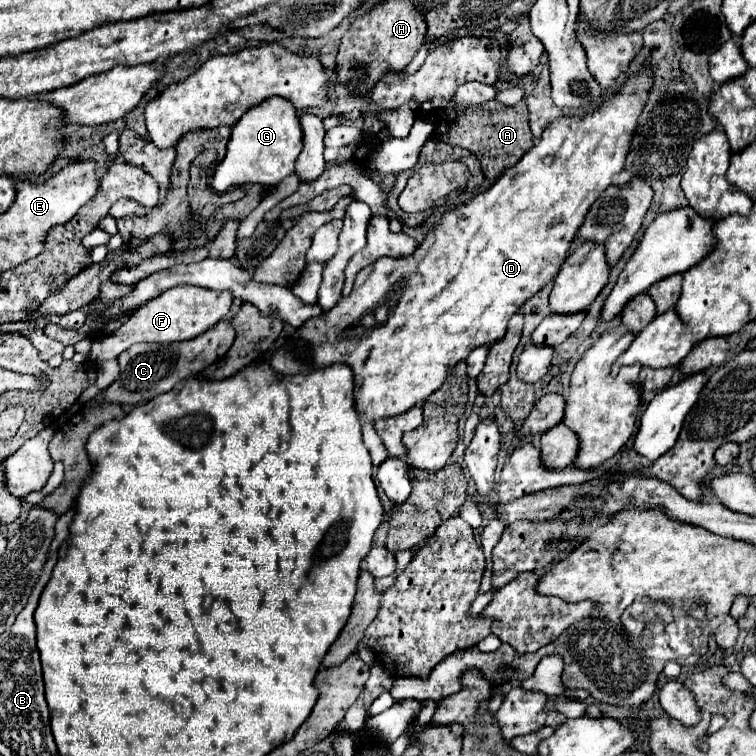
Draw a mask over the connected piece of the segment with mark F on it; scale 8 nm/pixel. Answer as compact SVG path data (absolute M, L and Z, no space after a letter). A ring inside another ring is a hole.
M182 284L176 288L170 288L168 292L162 292L156 296L156 300L150 300L140 308L140 312L134 312L126 324L122 324L112 336L100 338L92 342L90 358L94 362L118 358L120 352L130 348L136 342L160 342L160 344L172 344L172 342L184 342L192 340L194 336L206 332L212 328L218 320L226 318L232 308L234 296L232 292L217 292L206 288L196 288L190 284Z

